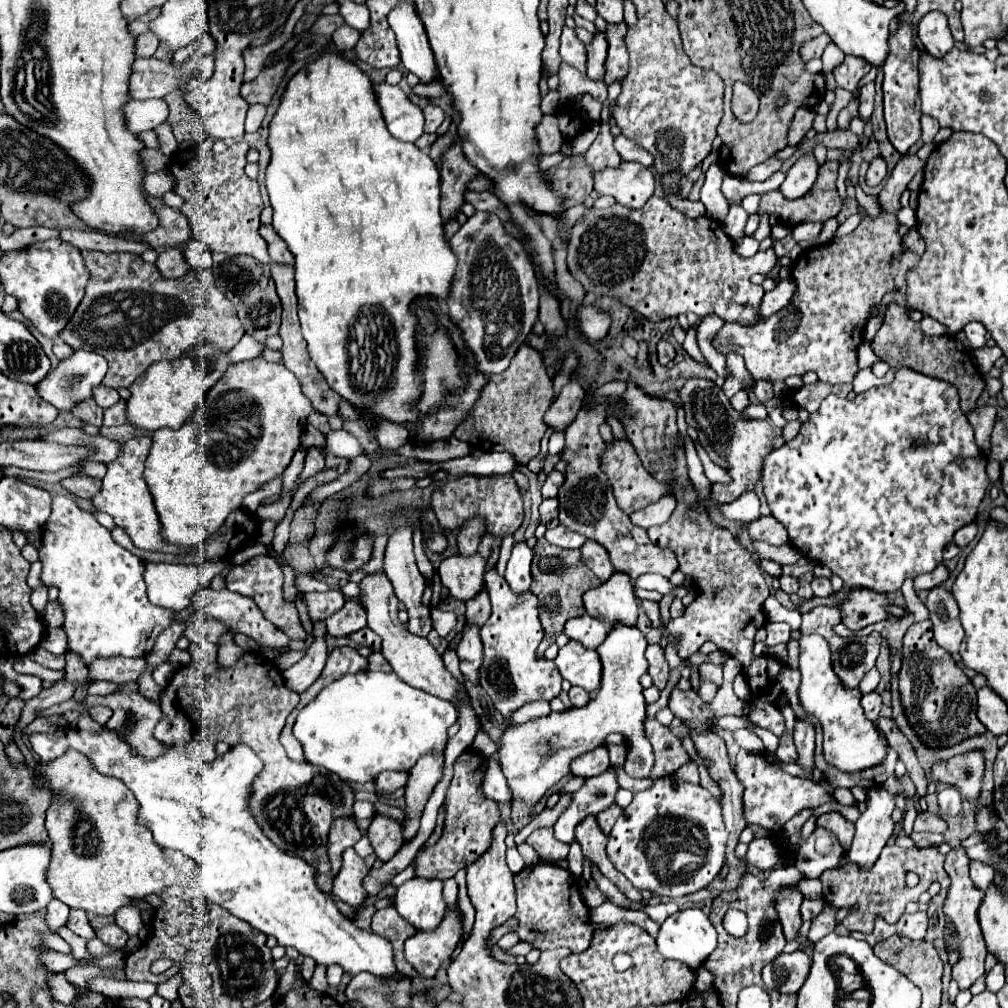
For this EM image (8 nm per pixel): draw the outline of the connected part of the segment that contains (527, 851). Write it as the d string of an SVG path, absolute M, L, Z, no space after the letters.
M519 844L519 846L517 846L517 850L519 850L519 854L523 856L525 864L533 866L533 864L537 864L537 862L539 862L539 856L537 856L537 852L535 852L535 850L533 850L529 844Z

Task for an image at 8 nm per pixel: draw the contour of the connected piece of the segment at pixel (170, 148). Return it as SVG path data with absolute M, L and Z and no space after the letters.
M167 122L161 124L161 128L157 128L155 132L157 132L159 140L161 140L161 150L163 150L167 156L171 156L173 152L177 152L179 144L177 144L177 140L175 140L175 136L173 136L173 132L171 132L171 128L169 128Z

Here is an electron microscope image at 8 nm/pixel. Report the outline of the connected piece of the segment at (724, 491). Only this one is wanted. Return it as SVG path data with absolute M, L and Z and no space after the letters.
M687 380L685 388L681 390L685 420L693 432L697 432L699 444L705 448L709 458L727 470L729 482L717 484L713 488L713 494L721 504L737 500L743 492L751 492L757 482L761 482L763 472L763 460L765 456L781 448L785 444L783 436L775 432L769 424L769 420L753 420L753 424L745 424L741 420L741 412L733 410L729 404L729 398L721 392L719 386L715 386L709 380Z

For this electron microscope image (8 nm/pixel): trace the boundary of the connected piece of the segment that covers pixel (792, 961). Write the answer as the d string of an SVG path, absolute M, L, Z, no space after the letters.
M803 950L781 954L763 968L763 984L765 988L773 988L781 994L795 994L805 984L809 968L811 956L807 956Z

